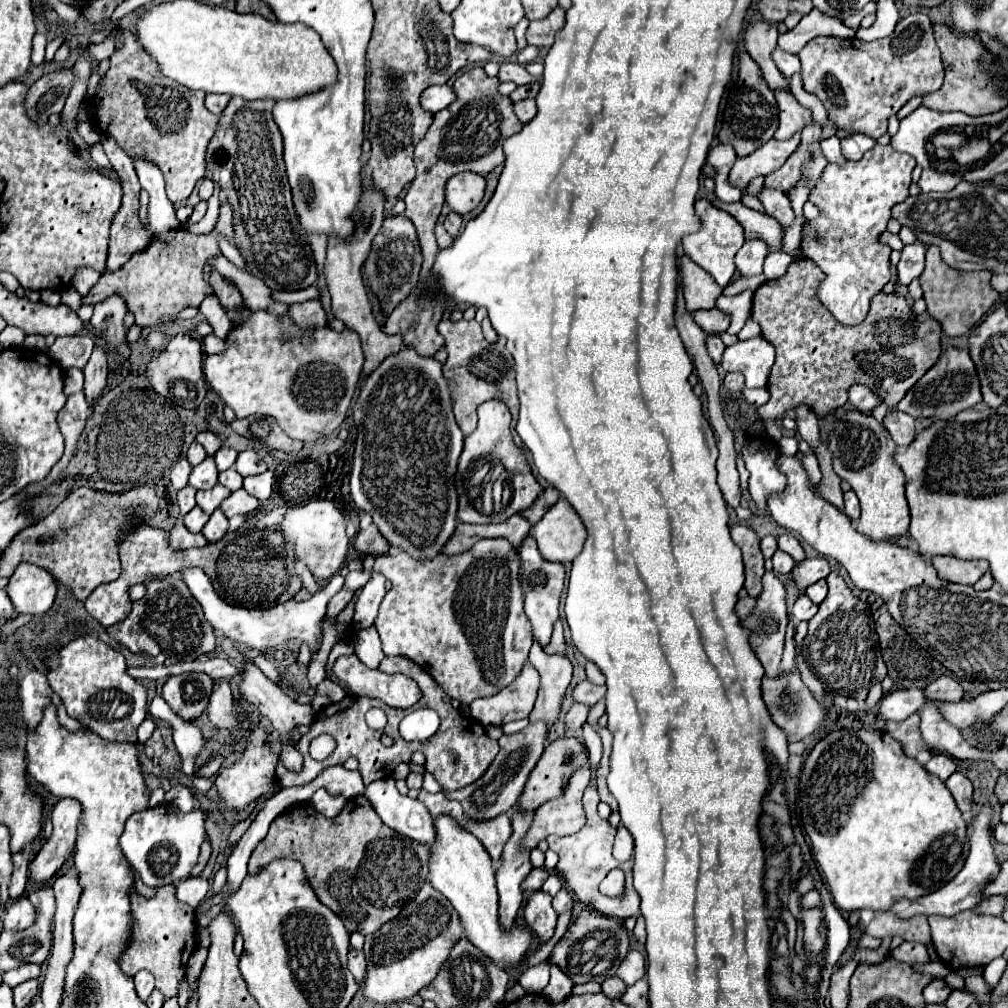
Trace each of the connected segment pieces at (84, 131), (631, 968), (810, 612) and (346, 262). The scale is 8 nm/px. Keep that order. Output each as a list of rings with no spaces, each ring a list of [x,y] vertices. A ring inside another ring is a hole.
[[[81,123],[81,125],[77,127],[77,133],[85,139],[85,143],[87,143],[89,147],[101,143],[101,135],[99,135],[99,131],[97,131],[91,123]]]
[[[629,951],[621,967],[617,969],[617,975],[625,981],[625,985],[633,985],[645,975],[645,957],[639,951]]]
[[[801,595],[801,597],[795,601],[791,613],[793,613],[793,617],[795,617],[797,621],[809,621],[809,619],[817,613],[817,605],[813,605],[805,595]]]
[[[357,211],[353,215],[355,231],[349,239],[337,239],[337,237],[327,239],[327,255],[325,255],[325,267],[323,267],[327,287],[329,287],[329,293],[331,293],[331,311],[333,311],[333,315],[337,319],[345,321],[347,327],[357,331],[359,339],[361,339],[361,347],[363,347],[363,355],[365,355],[361,381],[367,379],[381,365],[381,361],[385,361],[389,355],[395,355],[401,349],[401,337],[399,335],[385,335],[381,331],[381,327],[377,325],[377,321],[371,313],[367,287],[365,287],[365,281],[363,281],[363,275],[361,275],[361,265],[363,265],[365,257],[371,251],[371,241],[377,235],[383,217],[379,215],[379,223],[377,223],[377,217],[373,221],[359,221],[363,217],[365,217],[365,213],[361,213],[361,211]]]

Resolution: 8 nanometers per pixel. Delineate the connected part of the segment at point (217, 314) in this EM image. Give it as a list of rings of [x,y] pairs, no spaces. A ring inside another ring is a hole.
[[[207,295],[203,299],[203,303],[199,305],[199,313],[205,315],[205,319],[213,325],[213,333],[219,337],[219,339],[225,339],[229,335],[229,331],[233,329],[233,323],[227,319],[217,295]]]

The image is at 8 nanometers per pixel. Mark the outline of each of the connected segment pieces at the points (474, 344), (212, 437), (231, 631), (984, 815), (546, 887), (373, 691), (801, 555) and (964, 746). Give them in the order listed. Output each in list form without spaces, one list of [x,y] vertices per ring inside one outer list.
[[[441,319],[437,325],[439,333],[445,339],[445,349],[447,349],[447,363],[443,365],[445,379],[449,379],[449,385],[453,387],[453,413],[455,419],[465,435],[473,433],[477,427],[477,407],[489,399],[501,399],[511,415],[513,423],[517,421],[519,413],[519,403],[517,403],[517,389],[515,389],[515,369],[513,369],[513,359],[509,351],[505,349],[505,339],[499,337],[495,343],[487,343],[481,335],[481,325],[471,319],[461,319],[461,321],[451,321],[451,319]]]
[[[211,431],[199,433],[199,435],[197,435],[197,441],[205,447],[207,455],[215,455],[215,451],[221,447],[221,439],[219,439],[215,433],[211,433]]]
[[[185,569],[181,573],[181,579],[187,583],[189,591],[193,593],[193,597],[201,603],[205,617],[209,619],[209,623],[215,627],[215,631],[223,633],[225,637],[239,641],[245,647],[257,649],[257,651],[269,651],[279,647],[281,643],[287,643],[291,639],[301,639],[303,643],[309,645],[309,651],[315,653],[321,647],[321,619],[325,617],[327,611],[327,601],[343,587],[345,577],[343,575],[335,575],[331,577],[331,581],[319,591],[315,593],[311,599],[297,603],[295,599],[279,603],[275,607],[263,607],[263,609],[245,609],[245,607],[233,607],[227,605],[223,599],[217,597],[209,577],[205,573],[201,573],[199,569]]]
[[[983,807],[977,815],[977,819],[973,821],[973,825],[969,827],[969,843],[971,843],[971,851],[965,859],[965,865],[963,869],[949,881],[945,883],[941,889],[921,897],[921,899],[915,899],[915,901],[909,901],[909,899],[901,899],[897,903],[893,903],[893,907],[889,909],[889,913],[897,915],[899,919],[911,919],[915,915],[943,915],[943,917],[949,917],[949,915],[955,915],[959,911],[967,911],[967,909],[973,909],[981,899],[983,899],[983,887],[987,885],[987,881],[991,881],[991,877],[995,877],[999,873],[999,865],[997,865],[997,859],[995,859],[995,853],[993,853],[993,847],[991,847],[991,833],[989,833],[989,821],[991,821],[991,815],[993,815],[993,809],[991,807]]]
[[[550,875],[541,889],[554,897],[562,887],[562,880],[557,875]]]
[[[349,655],[349,657],[339,657],[333,665],[333,677],[337,681],[347,683],[347,687],[357,695],[357,697],[375,697],[381,699],[383,703],[387,703],[389,707],[397,707],[397,709],[409,709],[411,705],[415,705],[421,699],[421,691],[417,695],[417,683],[401,673],[381,673],[379,669],[369,669],[365,667],[357,655]]]
[[[781,535],[779,537],[779,549],[789,553],[795,559],[795,563],[801,563],[805,559],[805,551],[803,551],[803,547],[799,545],[799,541],[793,535]]]
[[[927,703],[923,709],[919,709],[919,715],[921,715],[921,735],[929,749],[945,751],[949,757],[959,759],[959,761],[989,759],[989,753],[969,745],[963,739],[963,735],[959,735],[959,729],[955,729],[951,723],[947,723],[943,719],[941,711],[933,703]]]

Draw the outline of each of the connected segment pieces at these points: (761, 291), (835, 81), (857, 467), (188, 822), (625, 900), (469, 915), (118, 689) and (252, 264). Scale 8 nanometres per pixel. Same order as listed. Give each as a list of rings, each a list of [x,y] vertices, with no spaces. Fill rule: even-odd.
[[[793,259],[781,279],[763,283],[753,297],[751,315],[777,353],[767,385],[771,399],[757,409],[775,441],[781,439],[777,423],[783,413],[803,403],[825,417],[845,405],[847,389],[855,383],[879,393],[893,409],[941,355],[941,325],[927,313],[915,315],[901,293],[875,295],[867,319],[857,327],[843,327],[817,299],[821,281],[823,273],[811,259]]]
[[[911,13],[905,19],[899,19],[895,31],[889,37],[871,43],[859,39],[817,37],[809,41],[797,53],[797,57],[801,59],[801,77],[805,91],[817,95],[823,101],[829,119],[835,121],[839,129],[863,133],[873,139],[879,139],[887,133],[887,119],[895,115],[907,103],[907,99],[911,99],[913,95],[937,91],[943,85],[941,55],[939,47],[935,45],[933,25],[925,13]]]
[[[849,411],[837,419],[829,435],[829,449],[833,453],[833,469],[845,479],[861,501],[861,517],[857,531],[865,533],[871,541],[889,541],[893,537],[907,535],[909,507],[905,499],[905,475],[893,461],[895,443],[885,431],[883,423],[873,415],[861,411]]]
[[[167,807],[147,809],[141,813],[133,813],[127,819],[125,831],[121,835],[121,851],[131,863],[133,871],[137,871],[145,885],[163,887],[171,883],[179,883],[189,877],[191,867],[197,863],[199,847],[205,841],[205,815],[203,811],[191,813],[171,813]]]
[[[589,785],[583,794],[582,804],[586,814],[585,827],[569,837],[555,837],[551,835],[547,839],[549,843],[549,849],[553,849],[557,855],[559,855],[559,863],[557,863],[557,873],[561,877],[565,877],[567,885],[575,891],[575,895],[579,897],[581,903],[601,911],[603,915],[609,915],[609,917],[619,917],[619,919],[629,919],[629,917],[639,917],[639,895],[637,891],[633,889],[633,859],[621,863],[617,861],[611,851],[613,851],[613,839],[615,839],[615,833],[617,829],[609,825],[607,819],[601,819],[598,813],[598,805],[600,802],[600,797],[598,795],[597,789],[593,785]],[[611,869],[623,869],[625,871],[625,887],[627,887],[627,893],[623,897],[617,897],[617,899],[611,899],[611,897],[603,897],[599,893],[599,883],[603,881],[603,877],[611,871]]]
[[[437,815],[433,819],[435,825],[435,841],[429,845],[429,883],[443,893],[451,905],[457,909],[461,923],[465,927],[467,939],[481,949],[489,959],[503,965],[519,965],[521,957],[529,951],[533,943],[533,935],[521,925],[513,925],[509,931],[503,931],[497,919],[497,889],[495,889],[495,869],[489,853],[479,843],[475,835],[471,835],[465,827],[461,827],[453,817]]]
[[[81,635],[57,653],[59,667],[49,669],[51,689],[61,697],[67,715],[109,743],[135,743],[137,727],[147,717],[147,689],[127,673],[125,657],[91,635]]]
[[[231,97],[219,117],[217,131],[207,147],[207,169],[217,175],[233,209],[235,245],[253,273],[261,273],[265,285],[277,291],[307,289],[317,281],[317,265],[307,235],[291,201],[291,187],[283,163],[283,139],[273,121],[273,99],[245,101]]]

